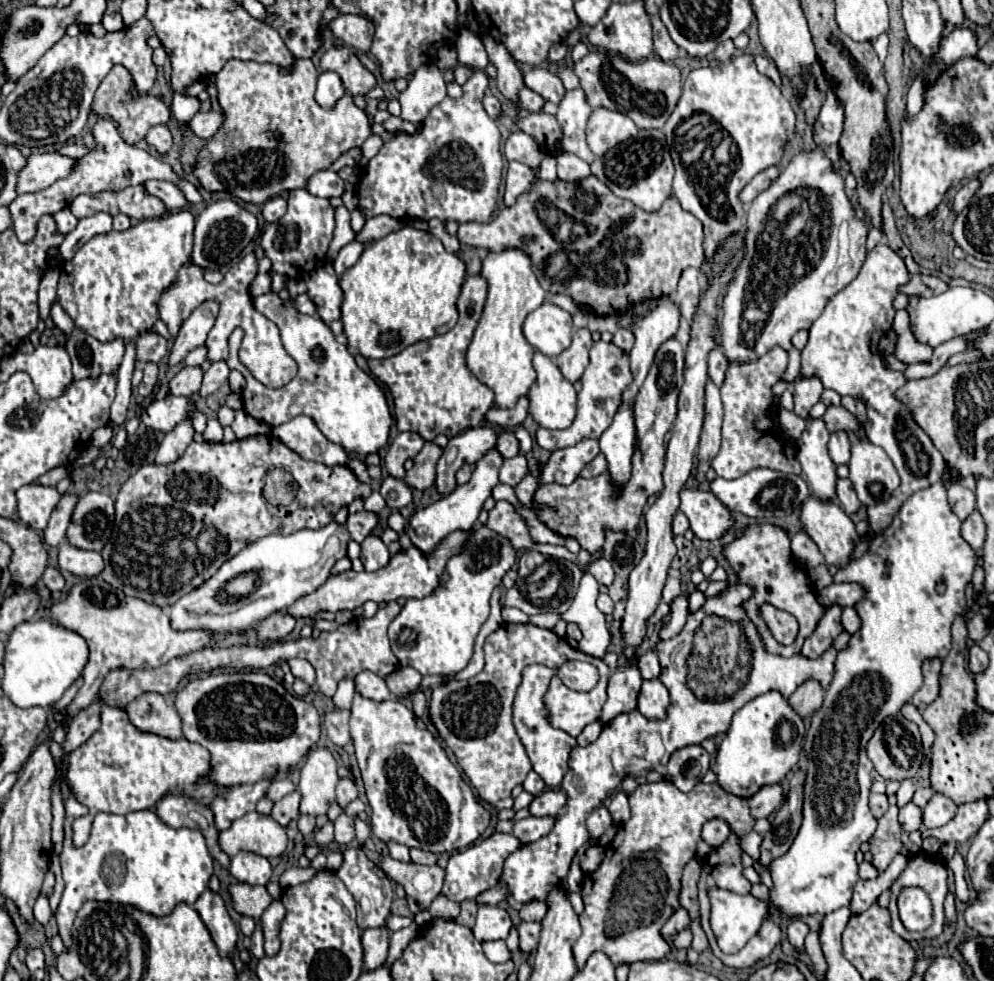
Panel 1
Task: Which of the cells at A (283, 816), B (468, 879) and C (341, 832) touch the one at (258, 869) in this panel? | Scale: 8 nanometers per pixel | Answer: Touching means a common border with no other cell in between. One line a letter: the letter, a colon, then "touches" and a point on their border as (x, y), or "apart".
A: apart
B: apart
C: apart

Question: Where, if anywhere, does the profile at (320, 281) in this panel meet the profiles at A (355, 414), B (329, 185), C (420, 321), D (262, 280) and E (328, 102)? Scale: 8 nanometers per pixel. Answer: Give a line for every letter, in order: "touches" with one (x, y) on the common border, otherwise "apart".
A: touches (323, 320)
B: apart
C: touches (342, 296)
D: apart
E: apart

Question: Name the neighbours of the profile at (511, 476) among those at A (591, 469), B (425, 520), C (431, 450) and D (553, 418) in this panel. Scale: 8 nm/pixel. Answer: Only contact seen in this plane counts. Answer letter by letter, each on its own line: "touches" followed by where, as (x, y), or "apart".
A: apart
B: touches (498, 471)
C: apart
D: apart

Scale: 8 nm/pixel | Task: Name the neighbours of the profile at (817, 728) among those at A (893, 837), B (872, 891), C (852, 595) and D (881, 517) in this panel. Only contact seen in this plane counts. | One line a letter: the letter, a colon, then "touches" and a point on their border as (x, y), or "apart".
A: touches (874, 832)
B: touches (852, 893)
C: touches (855, 582)
D: touches (902, 504)

